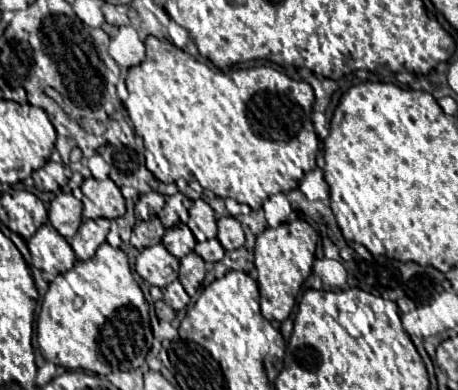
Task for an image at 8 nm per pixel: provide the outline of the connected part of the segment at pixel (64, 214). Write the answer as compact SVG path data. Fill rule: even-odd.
M71 192L57 194L49 204L49 222L63 236L73 238L83 222L83 204Z

